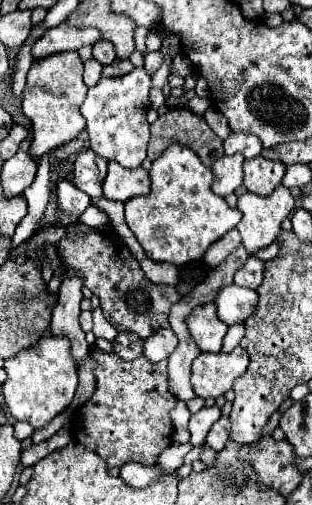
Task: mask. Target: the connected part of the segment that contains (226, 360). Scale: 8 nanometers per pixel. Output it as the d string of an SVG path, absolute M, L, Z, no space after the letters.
M237 346L233 352L225 354L199 354L191 368L191 384L197 396L217 398L231 390L233 382L245 374L249 364L249 354Z

